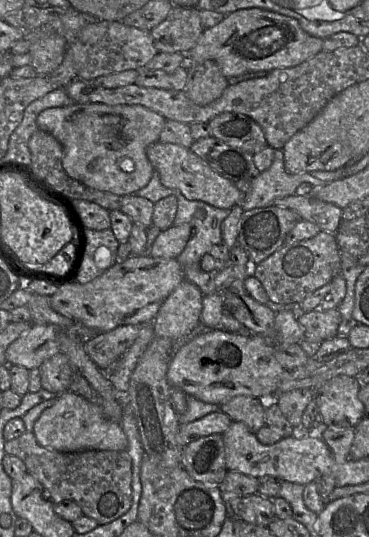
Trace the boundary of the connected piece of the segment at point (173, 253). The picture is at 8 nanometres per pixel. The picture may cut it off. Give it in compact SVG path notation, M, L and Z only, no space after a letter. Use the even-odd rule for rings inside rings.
M172 225L161 231L148 249L148 255L156 258L177 259L191 237L191 225Z

